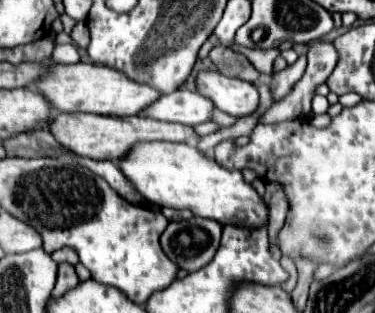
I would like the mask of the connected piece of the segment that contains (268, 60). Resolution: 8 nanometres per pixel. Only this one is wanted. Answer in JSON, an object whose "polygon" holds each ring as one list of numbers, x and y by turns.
{"polygon":[[234,45,234,51,242,53,248,57,248,61,264,75,272,75,272,65,274,65,274,59,280,55,278,49,268,49,268,51,248,51,244,47,236,47]]}

